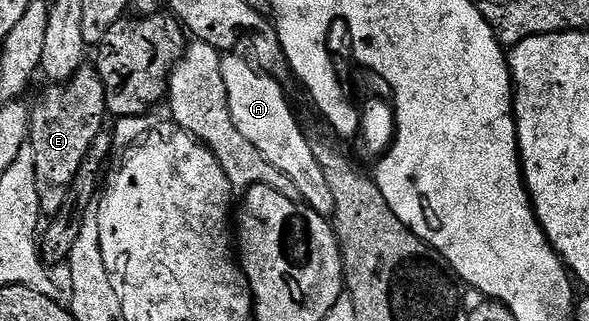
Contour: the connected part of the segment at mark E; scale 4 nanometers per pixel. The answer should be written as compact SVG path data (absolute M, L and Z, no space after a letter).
M82 67L71 79L63 83L52 83L49 89L41 95L30 109L30 144L34 151L34 175L36 176L36 190L41 214L51 219L60 213L62 203L66 199L66 191L70 183L74 183L74 175L78 175L78 167L86 159L90 151L90 143L105 128L104 117L108 113L104 84L94 67Z

